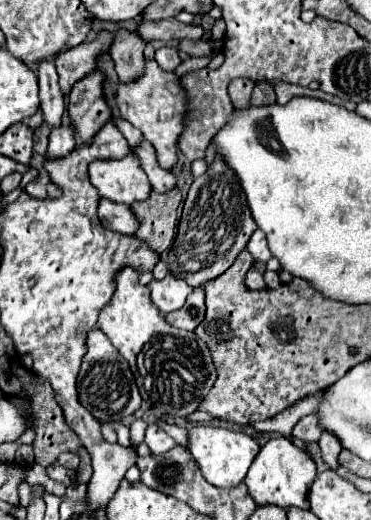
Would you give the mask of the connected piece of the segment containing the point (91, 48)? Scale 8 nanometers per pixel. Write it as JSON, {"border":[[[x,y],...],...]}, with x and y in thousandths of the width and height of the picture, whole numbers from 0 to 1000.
{"border":[[[270,62],[270,69],[253,81],[226,81],[216,88],[199,88],[178,100],[162,100],[146,112],[146,123],[156,146],[162,146],[162,169],[173,181],[186,181],[194,165],[232,142],[243,142],[259,131],[259,108],[275,92],[296,85],[296,65]]]}

